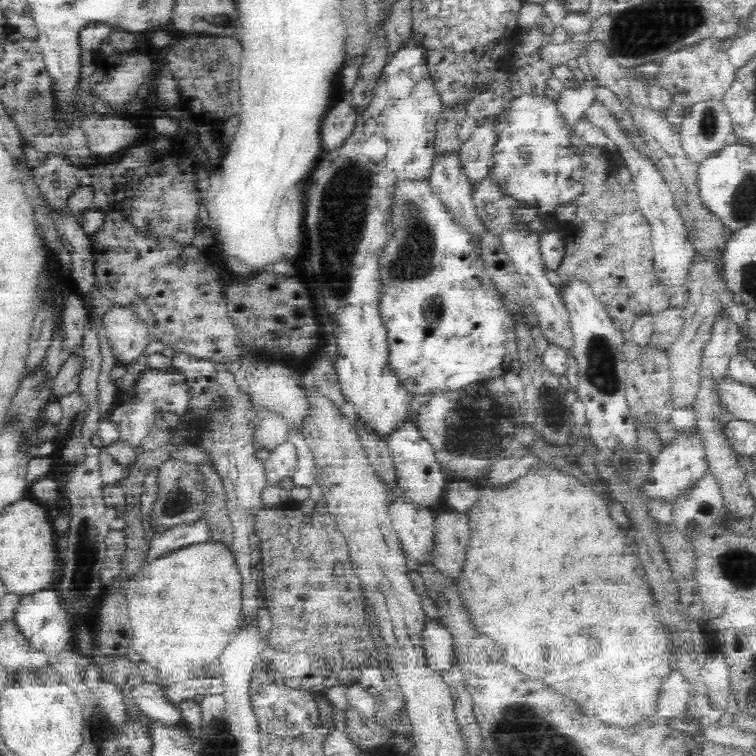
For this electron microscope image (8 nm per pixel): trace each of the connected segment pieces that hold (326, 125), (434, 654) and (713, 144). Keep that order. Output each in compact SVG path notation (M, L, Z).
M337 99L336 108L330 110L322 122L322 146L326 152L340 148L360 123L359 113L348 101Z
M431 616L420 632L421 651L426 666L442 673L456 663L450 656L452 642L451 634Z
M698 102L684 111L680 121L681 145L685 150L686 156L694 164L703 164L704 160L716 156L724 148L730 146L733 141L733 126L731 118L726 112L725 106L721 102Z

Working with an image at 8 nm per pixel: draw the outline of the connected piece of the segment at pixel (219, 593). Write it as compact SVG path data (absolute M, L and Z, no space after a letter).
M224 533L210 542L170 551L152 559L152 562L146 564L126 587L127 609L132 622L132 638L129 642L131 668L138 674L151 678L156 685L166 687L187 679L196 680L192 676L200 674L206 664L210 664L212 660L216 660L220 652L224 652L238 628L240 574L236 570L236 562Z

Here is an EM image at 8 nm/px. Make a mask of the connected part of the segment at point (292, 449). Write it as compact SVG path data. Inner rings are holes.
M286 440L278 444L264 456L267 485L282 485L291 480L298 468L298 451L292 442Z

